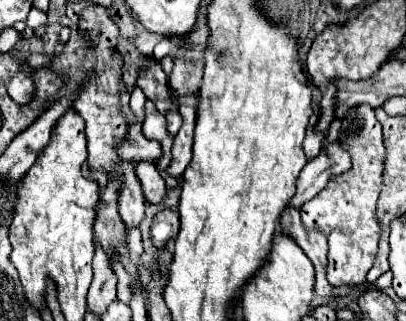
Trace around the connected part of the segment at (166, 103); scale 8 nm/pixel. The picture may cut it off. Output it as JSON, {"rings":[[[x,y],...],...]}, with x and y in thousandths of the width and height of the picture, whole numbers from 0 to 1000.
{"rings":[[[362,178],[362,209],[342,221],[337,271],[352,277],[352,290],[382,321],[382,333],[397,352],[411,352],[411,340],[431,340],[436,315],[426,302],[411,302],[411,234],[397,215],[397,196],[377,178]]]}

